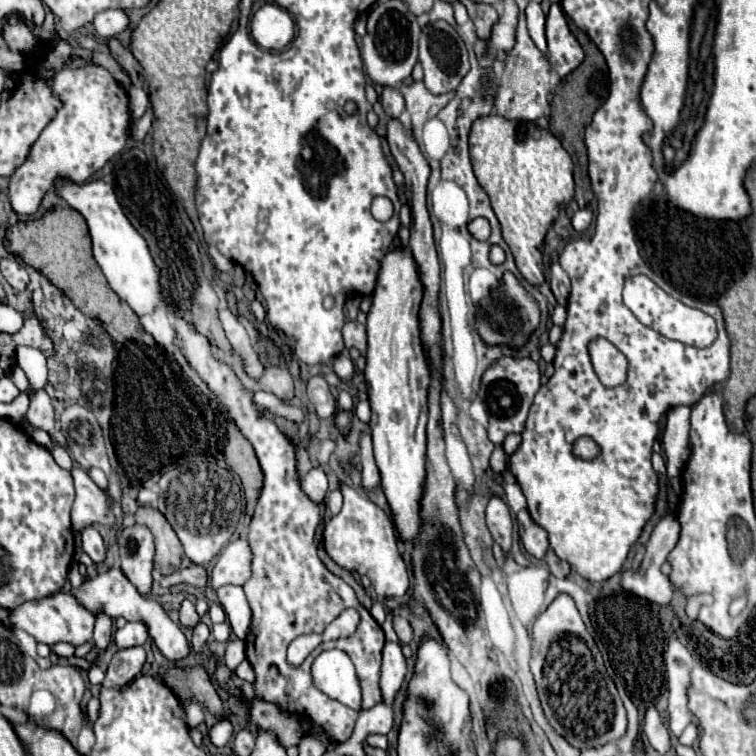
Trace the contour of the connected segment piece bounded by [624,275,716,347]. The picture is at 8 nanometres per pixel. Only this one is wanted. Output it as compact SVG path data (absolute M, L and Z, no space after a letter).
M634 275L634 277L626 279L624 305L638 317L640 323L652 327L654 331L662 333L668 339L676 339L676 341L682 341L682 343L692 343L692 345L698 345L698 347L708 347L716 339L716 323L710 315L680 303L678 299L674 299L672 295L662 291L646 275Z

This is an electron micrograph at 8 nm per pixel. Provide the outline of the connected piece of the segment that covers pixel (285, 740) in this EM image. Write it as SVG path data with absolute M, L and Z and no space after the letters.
M248 699L246 707L250 723L260 731L270 731L282 743L282 747L298 745L298 741L302 739L304 731L298 717L282 713L276 705L262 699Z

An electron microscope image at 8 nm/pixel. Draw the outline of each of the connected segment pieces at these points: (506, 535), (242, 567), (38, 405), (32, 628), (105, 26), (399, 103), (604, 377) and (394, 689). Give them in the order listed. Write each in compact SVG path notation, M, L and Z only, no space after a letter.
M492 497L486 507L486 525L494 537L494 541L502 547L504 557L512 545L512 517L508 505L500 497Z
M236 539L228 543L214 561L210 571L210 585L218 591L224 585L244 585L250 577L252 551L248 541Z
M46 391L32 393L30 407L26 413L26 425L32 429L48 431L54 442L67 446L65 437L55 428L55 419L55 411L52 409L52 403L50 403L50 397L46 395Z
M60 591L50 597L46 597L40 605L26 601L24 605L16 607L10 613L10 623L26 633L30 633L38 643L54 645L54 643L72 643L72 645L82 645L86 641L92 641L92 629L94 629L94 613L90 613L86 607L78 603L78 599L72 593Z
M108 9L94 17L94 29L104 39L110 39L110 37L126 31L128 23L130 23L130 19L128 19L126 11L122 11L122 9Z
M384 87L380 93L380 101L386 115L390 117L398 117L404 111L404 97L396 87Z
M598 339L590 343L590 357L596 375L606 387L616 387L626 381L626 357L606 339Z
M386 641L386 647L382 651L382 673L380 673L380 691L382 701L386 705L394 703L404 679L406 679L406 657L402 655L398 643Z

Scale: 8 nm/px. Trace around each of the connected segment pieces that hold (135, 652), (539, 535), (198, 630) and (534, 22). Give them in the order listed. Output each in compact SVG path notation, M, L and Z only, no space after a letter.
M142 647L118 649L106 669L106 679L102 681L102 685L114 689L124 687L140 673L144 661L146 661L146 651Z
M526 509L518 513L518 525L520 525L520 539L522 539L524 549L526 549L532 557L544 561L546 551L548 551L548 535L546 535L546 531L544 531L542 527L538 527L538 525L530 519L530 515L528 515Z
M198 623L198 625L194 627L194 635L192 635L192 651L194 651L194 653L200 653L200 651L206 647L208 635L210 635L210 629L208 629L204 623Z
M528 3L526 7L526 21L528 21L528 31L532 41L538 45L542 53L546 53L546 37L544 37L544 21L546 15L542 13L540 3Z

